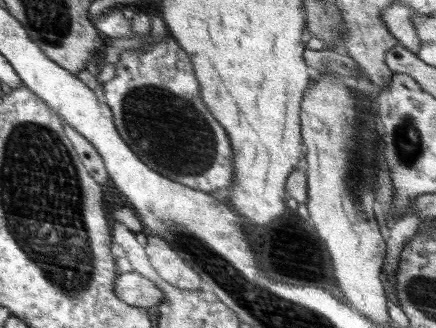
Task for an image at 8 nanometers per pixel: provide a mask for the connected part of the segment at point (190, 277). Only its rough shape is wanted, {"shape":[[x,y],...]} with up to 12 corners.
{"shape":[[146,233],[152,268],[178,288],[201,289],[202,277],[167,240]]}

